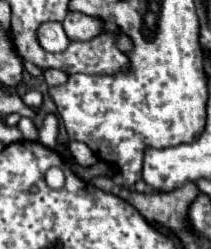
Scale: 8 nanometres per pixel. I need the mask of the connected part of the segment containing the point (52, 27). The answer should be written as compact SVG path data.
M60 22L42 24L38 30L38 40L40 40L40 46L48 52L62 52L70 42Z

